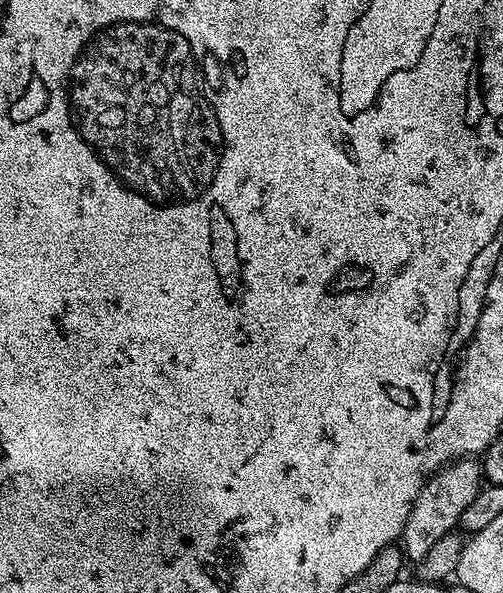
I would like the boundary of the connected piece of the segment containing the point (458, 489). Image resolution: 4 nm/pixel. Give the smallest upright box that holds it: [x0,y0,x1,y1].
[400,459,484,563]

